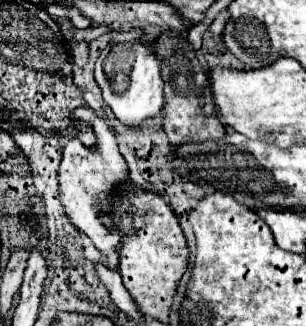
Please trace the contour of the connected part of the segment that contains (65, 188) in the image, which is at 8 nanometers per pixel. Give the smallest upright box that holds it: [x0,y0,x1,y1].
[57,107,129,269]

